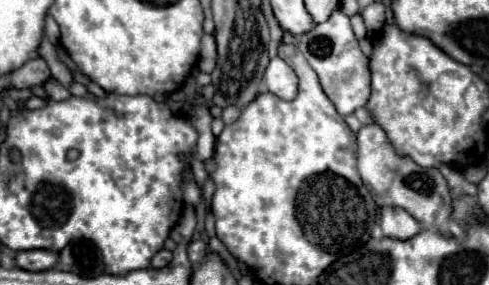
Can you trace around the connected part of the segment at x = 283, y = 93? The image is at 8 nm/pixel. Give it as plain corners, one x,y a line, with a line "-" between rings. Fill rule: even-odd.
275,57
275,59
269,61
269,65
265,69
263,83
265,83
267,91
271,91
273,95
277,95
279,99
291,101
297,95
299,79
295,77
295,71
283,59

